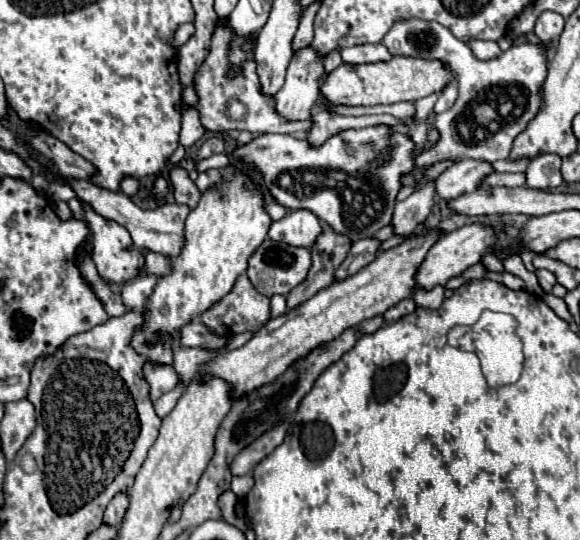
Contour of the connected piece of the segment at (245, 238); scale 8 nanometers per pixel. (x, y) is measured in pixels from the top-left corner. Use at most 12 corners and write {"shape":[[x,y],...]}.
{"shape":[[226,167],[158,279],[130,347],[174,365],[182,325],[246,273],[272,219]]}

